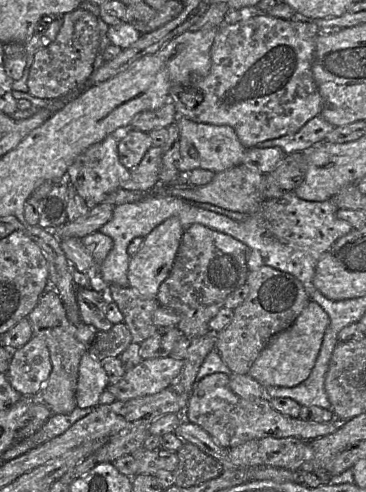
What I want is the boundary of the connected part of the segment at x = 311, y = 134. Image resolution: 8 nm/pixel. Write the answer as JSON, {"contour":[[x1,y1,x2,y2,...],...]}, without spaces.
{"contour":[[318,115,309,120,296,133,267,140,259,143,256,147,279,147,286,155,289,155,294,152,305,151,314,145,324,142,326,135,333,129,333,125,327,122,321,115]]}

